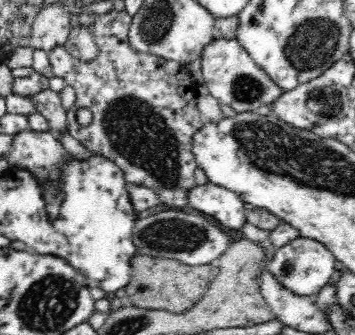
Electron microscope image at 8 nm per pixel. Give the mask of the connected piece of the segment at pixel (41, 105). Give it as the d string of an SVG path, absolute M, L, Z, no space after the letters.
M50 90L41 91L36 93L36 95L28 95L32 98L34 106L36 106L36 111L40 112L48 124L50 124L50 132L52 132L56 137L67 131L67 112L62 106L60 100L60 92Z

